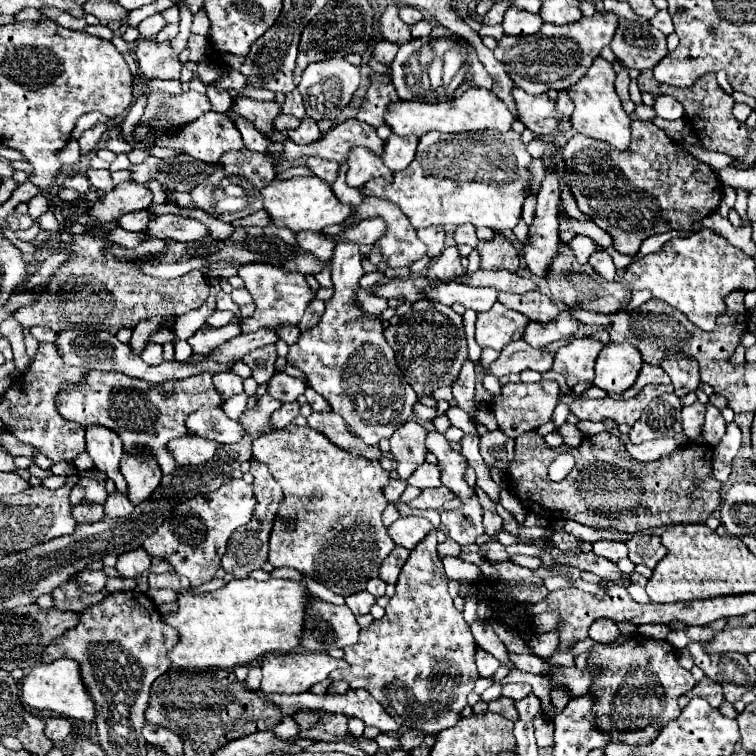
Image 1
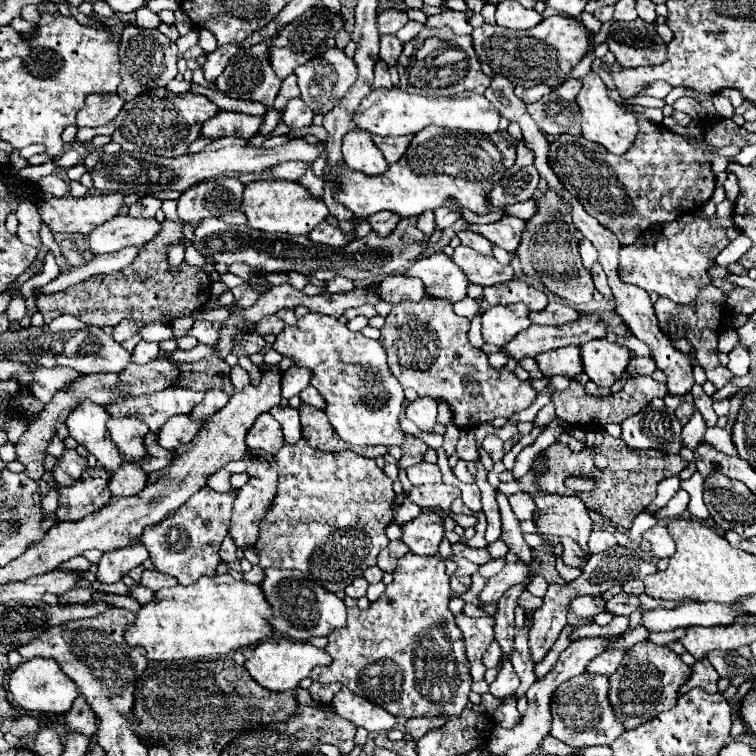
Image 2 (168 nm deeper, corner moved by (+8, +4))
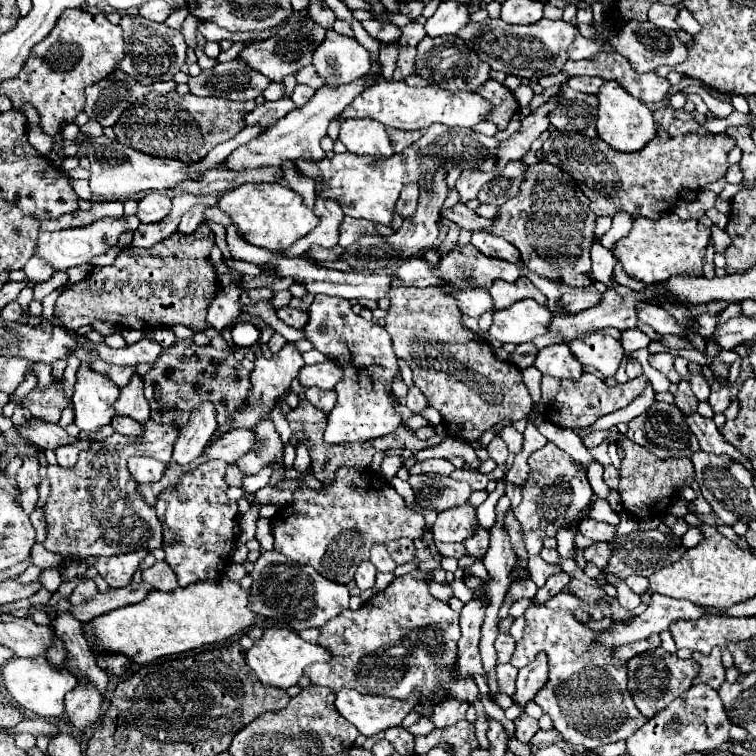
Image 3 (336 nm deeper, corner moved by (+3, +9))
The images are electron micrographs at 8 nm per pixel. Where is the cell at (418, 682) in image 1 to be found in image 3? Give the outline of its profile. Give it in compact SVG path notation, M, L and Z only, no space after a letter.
M413 569L411 573L397 577L385 591L375 593L357 611L345 609L341 615L337 615L337 619L325 623L325 627L321 627L317 643L329 649L331 661L305 667L305 675L311 679L311 683L323 685L335 693L347 687L367 695L385 695L395 699L407 699L407 695L415 689L421 691L423 697L429 697L437 685L443 685L451 693L451 697L473 703L479 693L475 681L471 677L457 679L453 673L457 661L457 641L461 637L459 613L453 611L445 601L439 601L429 593L427 579L431 579L431 573Z

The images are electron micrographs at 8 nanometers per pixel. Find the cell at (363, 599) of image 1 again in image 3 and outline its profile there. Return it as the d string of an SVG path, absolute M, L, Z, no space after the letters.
M369 561L361 563L361 565L357 567L357 573L355 573L357 587L359 587L361 591L371 589L371 587L375 585L375 573L377 573L377 569L375 569L375 567L373 567Z

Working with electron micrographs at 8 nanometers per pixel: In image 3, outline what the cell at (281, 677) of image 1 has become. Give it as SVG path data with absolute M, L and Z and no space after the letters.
M269 627L265 629L263 637L255 641L255 645L245 653L245 663L253 669L257 679L265 683L267 687L279 687L279 689L289 689L297 685L299 677L303 675L303 669L311 663L325 663L329 661L331 655L325 647L317 643L307 643L303 641L295 631L285 629L285 627Z

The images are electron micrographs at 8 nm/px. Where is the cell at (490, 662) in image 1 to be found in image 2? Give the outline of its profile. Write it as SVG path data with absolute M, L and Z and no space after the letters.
M494 640L494 642L488 646L488 650L484 652L484 656L482 656L482 662L484 662L484 666L486 666L486 668L496 668L496 666L498 666L498 660L500 660L500 656L502 656L502 650L500 650L498 642Z

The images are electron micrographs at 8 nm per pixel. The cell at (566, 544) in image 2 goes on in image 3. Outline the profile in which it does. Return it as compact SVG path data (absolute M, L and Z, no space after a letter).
M595 543L595 545L591 545L591 547L585 549L585 559L591 561L591 563L595 563L599 569L605 567L605 563L609 561L609 557L611 557L611 547L607 543Z

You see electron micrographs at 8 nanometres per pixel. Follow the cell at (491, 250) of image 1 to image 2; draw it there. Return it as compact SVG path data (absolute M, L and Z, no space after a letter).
M462 244L454 250L452 260L462 268L466 278L474 284L492 286L492 284L508 282L514 276L514 270L510 264L500 264L494 256L472 252L472 248L462 246Z

